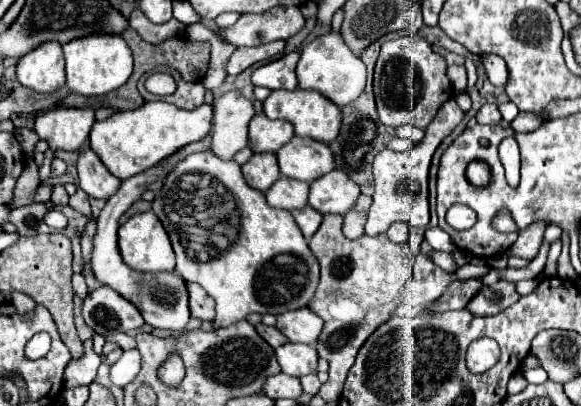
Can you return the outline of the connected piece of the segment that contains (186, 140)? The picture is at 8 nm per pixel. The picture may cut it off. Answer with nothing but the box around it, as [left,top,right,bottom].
[89,102,213,180]

